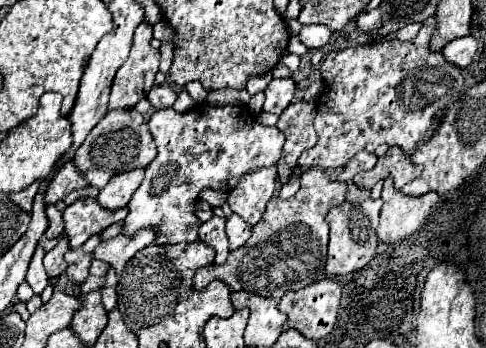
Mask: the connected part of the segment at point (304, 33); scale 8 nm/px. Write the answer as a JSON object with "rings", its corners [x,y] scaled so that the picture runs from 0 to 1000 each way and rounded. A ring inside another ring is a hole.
{"rings":[[[628,72],[619,78],[615,112],[632,141],[660,141],[677,124],[681,89],[669,72]]]}

